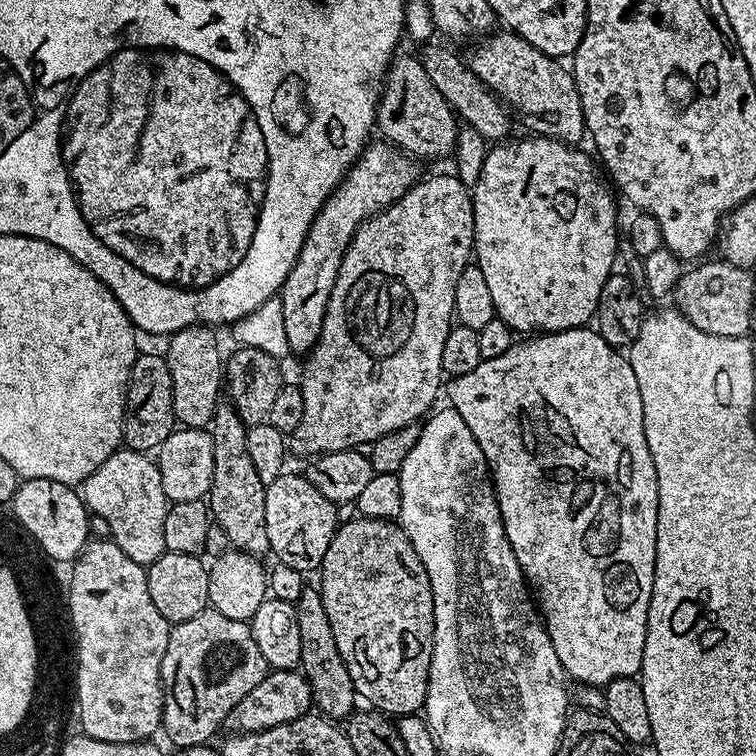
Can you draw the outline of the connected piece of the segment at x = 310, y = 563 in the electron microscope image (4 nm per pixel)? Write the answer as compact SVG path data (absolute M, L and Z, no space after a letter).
M285 474L270 482L264 490L266 494L266 538L270 538L270 552L279 563L294 566L294 570L305 574L315 573L326 558L326 550L334 538L338 527L338 508L318 486L314 486L303 474Z

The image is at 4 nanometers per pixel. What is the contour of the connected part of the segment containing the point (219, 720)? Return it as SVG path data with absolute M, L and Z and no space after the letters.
M209 606L202 610L202 614L186 618L186 622L171 625L160 671L160 685L164 687L163 735L168 735L169 742L177 749L207 745L211 736L221 731L226 714L230 714L230 710L234 710L234 706L238 706L238 702L242 702L242 698L246 698L269 671L262 650L258 650L258 642L254 642L249 621L226 618L226 614L218 614L218 610Z

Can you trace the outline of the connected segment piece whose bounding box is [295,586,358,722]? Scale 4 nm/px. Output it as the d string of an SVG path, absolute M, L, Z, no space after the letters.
M312 586L305 587L302 598L295 606L298 614L298 631L302 638L300 668L306 673L312 687L312 703L315 711L333 722L347 721L357 707L355 706L358 703L356 687L350 678L350 670L346 670L346 662L342 662L342 654L338 654L338 642L334 642L334 630L330 630L330 618L326 618L326 606L322 606L319 591Z

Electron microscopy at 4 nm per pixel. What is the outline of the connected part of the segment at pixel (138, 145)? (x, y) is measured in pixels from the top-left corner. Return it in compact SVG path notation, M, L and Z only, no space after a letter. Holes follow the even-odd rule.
M120 44L120 48L112 48L104 60L96 60L76 84L72 84L72 92L64 96L64 112L60 112L60 124L56 124L56 160L60 160L60 172L64 172L64 184L68 184L68 196L72 196L72 208L76 208L76 216L80 216L80 224L88 228L88 236L100 244L100 248L108 248L116 260L124 260L132 272L140 272L144 280L152 280L152 284L160 284L160 288L172 288L172 292L188 292L188 296L200 296L200 292L208 292L208 288L216 288L220 280L228 280L244 260L248 260L248 252L252 252L252 244L256 244L256 232L260 232L260 220L264 220L264 204L268 204L268 188L272 188L272 152L268 152L268 136L264 136L264 128L260 128L260 116L256 116L256 108L242 94L242 90L234 84L214 84L218 80L212 74L186 78L184 86L184 66L196 64L186 58L186 48L176 48L176 44ZM190 88L196 88L194 98ZM210 104L216 104L218 116L224 114L226 120L206 120Z

